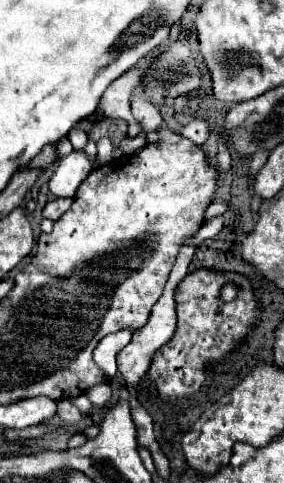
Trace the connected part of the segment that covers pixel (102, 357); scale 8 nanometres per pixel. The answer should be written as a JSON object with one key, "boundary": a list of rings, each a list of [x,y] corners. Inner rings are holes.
{"boundary":[[[120,329],[116,333],[106,335],[94,349],[94,361],[108,377],[116,375],[116,355],[120,349],[124,349],[124,345],[132,341],[132,335],[134,329]]]}

